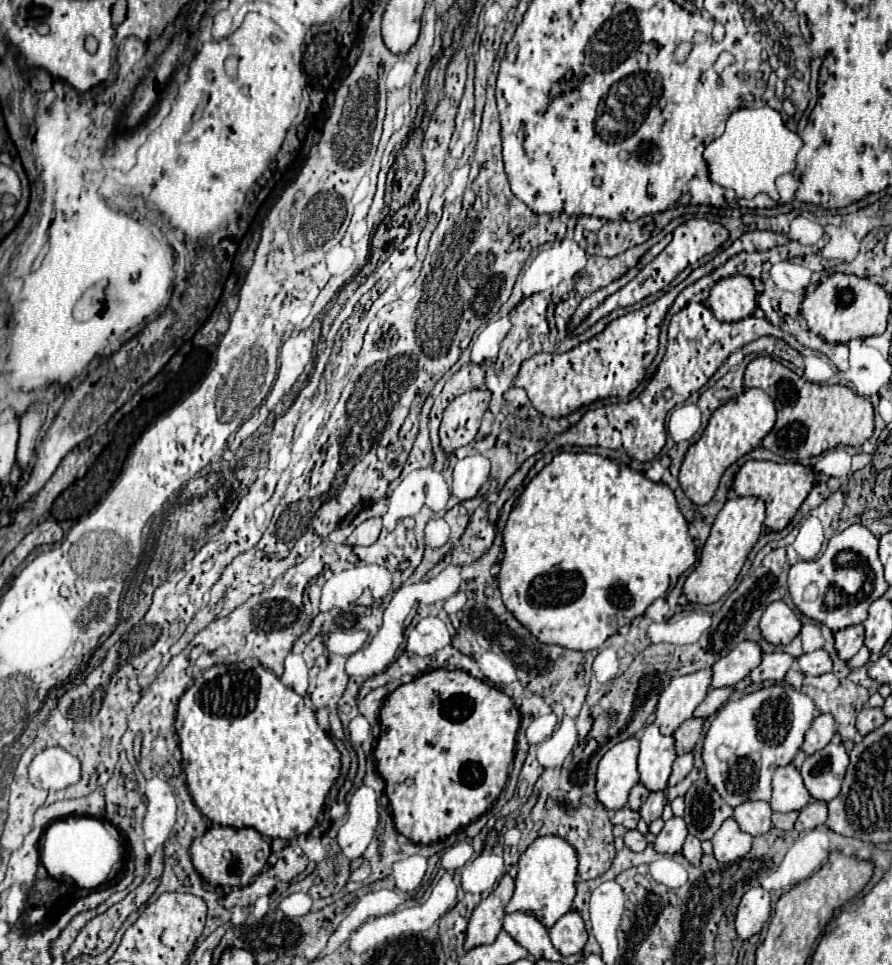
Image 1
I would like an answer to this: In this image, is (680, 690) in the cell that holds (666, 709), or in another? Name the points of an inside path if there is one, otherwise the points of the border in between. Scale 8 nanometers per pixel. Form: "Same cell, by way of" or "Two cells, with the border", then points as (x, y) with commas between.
Same cell, by way of (672, 711)

